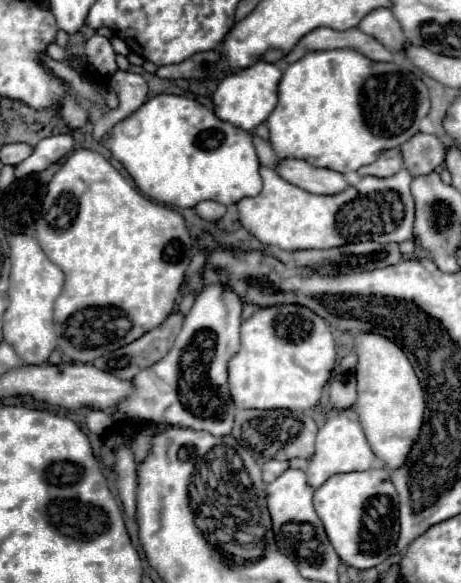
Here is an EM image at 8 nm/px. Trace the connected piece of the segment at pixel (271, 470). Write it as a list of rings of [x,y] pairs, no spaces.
[[[270,460],[262,466],[262,474],[264,474],[264,482],[276,480],[284,470],[288,468],[288,462],[278,462],[278,460]]]

